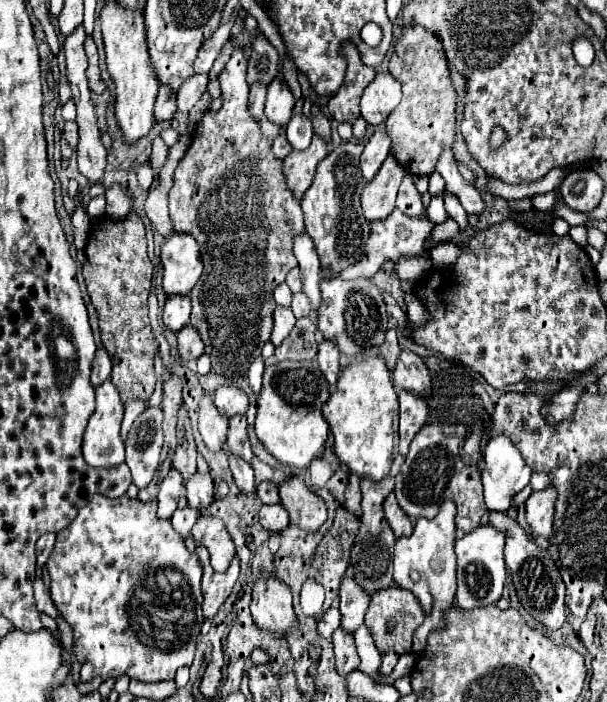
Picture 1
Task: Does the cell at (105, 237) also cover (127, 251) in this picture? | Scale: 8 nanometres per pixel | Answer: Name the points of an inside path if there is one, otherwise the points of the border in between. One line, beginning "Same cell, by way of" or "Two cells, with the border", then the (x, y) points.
Same cell, by way of (116, 243)

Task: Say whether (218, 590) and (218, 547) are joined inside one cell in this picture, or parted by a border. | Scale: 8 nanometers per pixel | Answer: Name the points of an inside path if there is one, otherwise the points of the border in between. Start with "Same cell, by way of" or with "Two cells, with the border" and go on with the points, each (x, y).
Two cells, with the border (196, 546), (204, 546), (204, 549), (208, 550), (211, 566), (220, 573), (227, 570), (236, 555)

